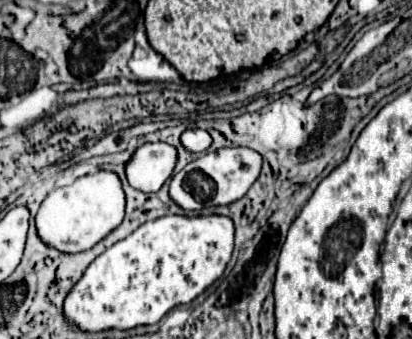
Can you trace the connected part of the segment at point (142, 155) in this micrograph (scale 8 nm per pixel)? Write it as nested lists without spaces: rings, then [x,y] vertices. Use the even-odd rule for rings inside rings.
[[[169,143],[141,145],[125,167],[127,181],[133,189],[143,193],[157,193],[173,175],[177,163],[177,149]]]

